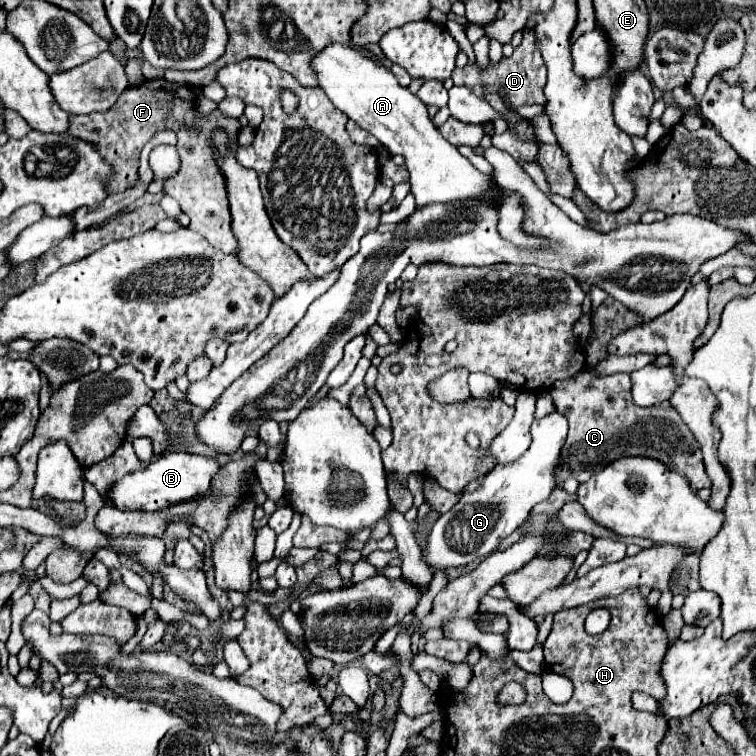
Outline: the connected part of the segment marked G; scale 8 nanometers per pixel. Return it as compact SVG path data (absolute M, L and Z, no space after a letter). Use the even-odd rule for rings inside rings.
M555 410L548 417L534 421L530 433L532 445L524 457L512 465L492 469L474 493L462 495L460 501L434 523L432 533L422 547L422 559L430 569L464 567L476 559L484 559L488 553L496 551L498 543L522 525L530 509L544 501L556 487L554 467L568 435L568 421Z

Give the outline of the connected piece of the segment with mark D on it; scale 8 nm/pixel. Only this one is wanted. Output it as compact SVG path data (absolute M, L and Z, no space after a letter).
M522 29L522 43L514 49L512 57L502 57L498 63L490 61L484 69L478 65L478 61L468 63L462 69L452 71L454 85L468 87L476 97L486 99L488 93L498 95L508 107L524 107L524 105L546 105L544 85L546 85L546 65L542 61L542 53L536 45L536 35L532 29Z

